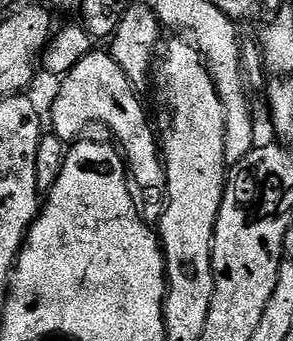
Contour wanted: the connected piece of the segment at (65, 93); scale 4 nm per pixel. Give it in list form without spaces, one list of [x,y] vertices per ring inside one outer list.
[[[93,49],[73,69],[62,76],[59,92],[51,103],[50,130],[64,143],[71,145],[90,123],[104,123],[111,130],[110,138],[121,148],[130,182],[137,192],[139,213],[143,222],[157,225],[167,206],[167,167],[163,163],[161,139],[151,128],[151,119],[139,100],[140,92],[129,81],[121,66],[106,50]]]

